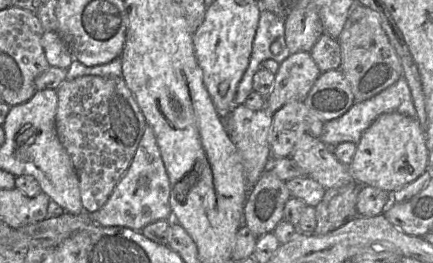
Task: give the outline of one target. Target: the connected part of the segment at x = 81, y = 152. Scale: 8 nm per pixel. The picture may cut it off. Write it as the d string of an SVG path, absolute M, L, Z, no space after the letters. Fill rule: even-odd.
M79 76L65 79L57 88L58 106L56 131L79 178L80 196L84 211L94 213L109 199L115 186L126 173L143 136L146 119L122 77Z

